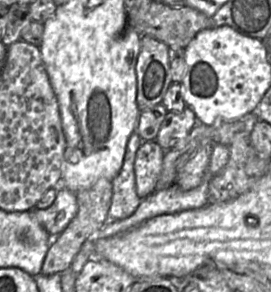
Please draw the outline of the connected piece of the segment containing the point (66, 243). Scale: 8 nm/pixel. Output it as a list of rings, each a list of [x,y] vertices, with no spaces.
[[[100,178],[88,189],[80,190],[76,194],[78,211],[66,229],[54,237],[54,243],[49,247],[45,256],[41,273],[53,275],[70,269],[71,263],[84,245],[86,238],[91,237],[104,226],[108,217],[113,196],[113,183],[106,178]]]

